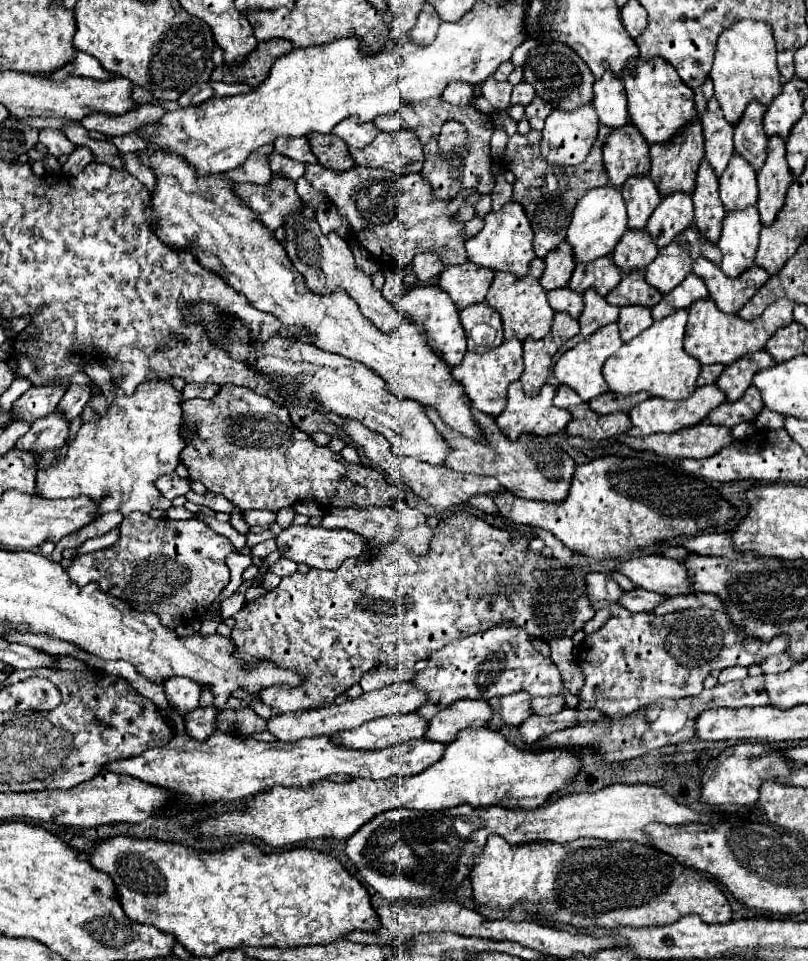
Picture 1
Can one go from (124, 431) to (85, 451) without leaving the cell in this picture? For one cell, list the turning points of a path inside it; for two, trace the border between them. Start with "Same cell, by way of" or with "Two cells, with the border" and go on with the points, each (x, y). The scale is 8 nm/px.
Same cell, by way of (100, 438)

